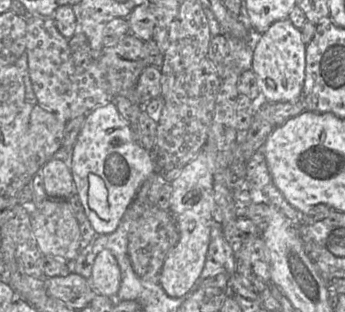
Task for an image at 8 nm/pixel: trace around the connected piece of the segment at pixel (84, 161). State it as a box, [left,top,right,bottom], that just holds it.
[71,103,156,235]

